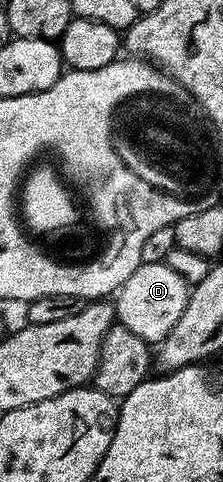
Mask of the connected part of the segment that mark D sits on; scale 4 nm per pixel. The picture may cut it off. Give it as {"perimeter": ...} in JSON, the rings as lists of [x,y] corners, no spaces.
{"perimeter":[[[166,262],[141,263],[126,280],[114,296],[116,317],[119,323],[126,325],[130,333],[138,333],[150,345],[159,345],[164,338],[178,325],[182,309],[186,309],[190,285],[178,275]]]}

